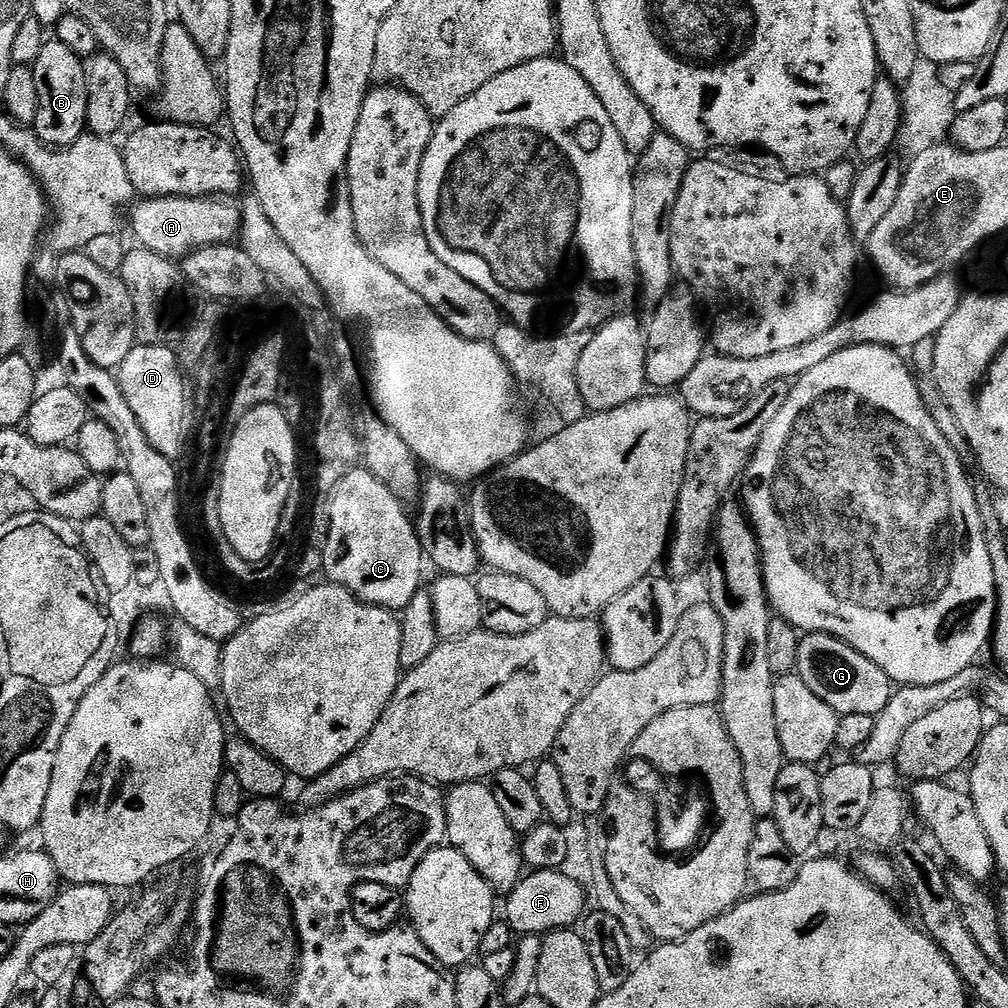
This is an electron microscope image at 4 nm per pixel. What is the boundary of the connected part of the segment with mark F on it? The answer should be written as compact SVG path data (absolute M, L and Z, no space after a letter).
M559 869L534 870L522 876L514 890L507 893L506 913L504 918L513 933L547 935L555 930L571 927L583 917L586 906L587 891L581 882L564 875Z

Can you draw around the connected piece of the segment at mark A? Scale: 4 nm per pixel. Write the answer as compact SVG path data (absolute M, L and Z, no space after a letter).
M153 196L141 199L130 208L135 243L169 258L183 258L207 244L227 244L241 231L241 209L232 203L231 199L215 196Z

